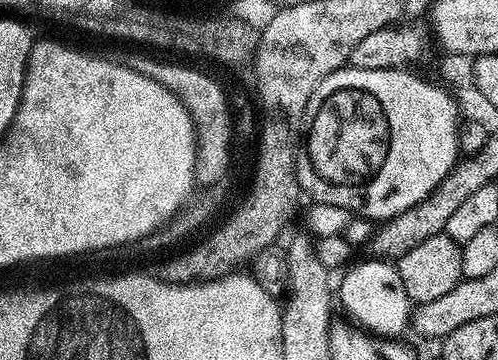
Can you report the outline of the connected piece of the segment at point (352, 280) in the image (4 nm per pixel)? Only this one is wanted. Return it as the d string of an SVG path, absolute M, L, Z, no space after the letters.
M370 259L367 263L350 266L341 279L339 303L349 310L356 326L382 337L401 337L411 323L411 300L399 281L399 273L392 262Z

